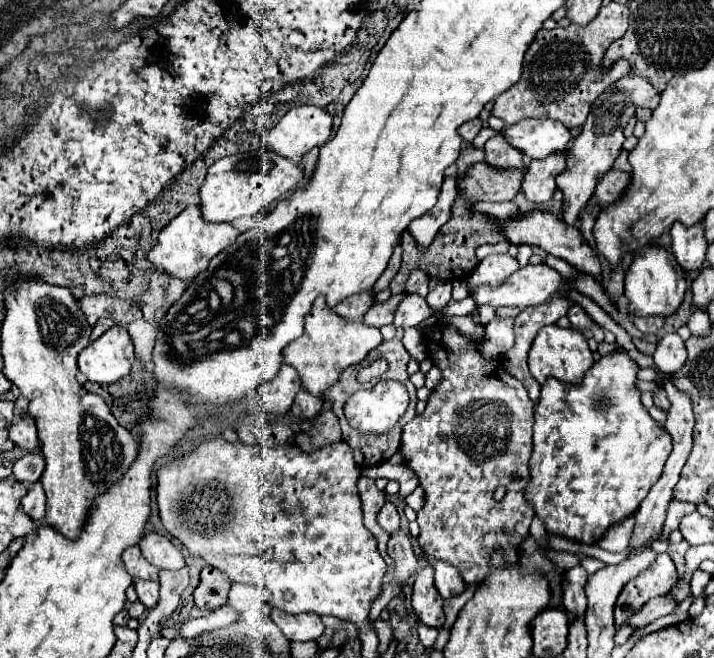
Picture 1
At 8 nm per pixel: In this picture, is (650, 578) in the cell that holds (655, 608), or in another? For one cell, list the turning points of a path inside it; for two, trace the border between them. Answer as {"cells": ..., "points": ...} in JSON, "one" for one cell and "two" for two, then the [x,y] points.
{"cells":"two","points":[[627,623],[636,612],[642,609],[646,602],[663,595],[666,596]]}

